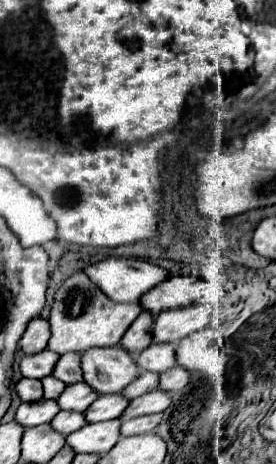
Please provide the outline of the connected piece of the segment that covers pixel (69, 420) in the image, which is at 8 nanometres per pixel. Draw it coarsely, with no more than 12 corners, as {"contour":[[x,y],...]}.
{"contour":[[60,411],[50,425],[70,435],[86,425],[84,413]]}

